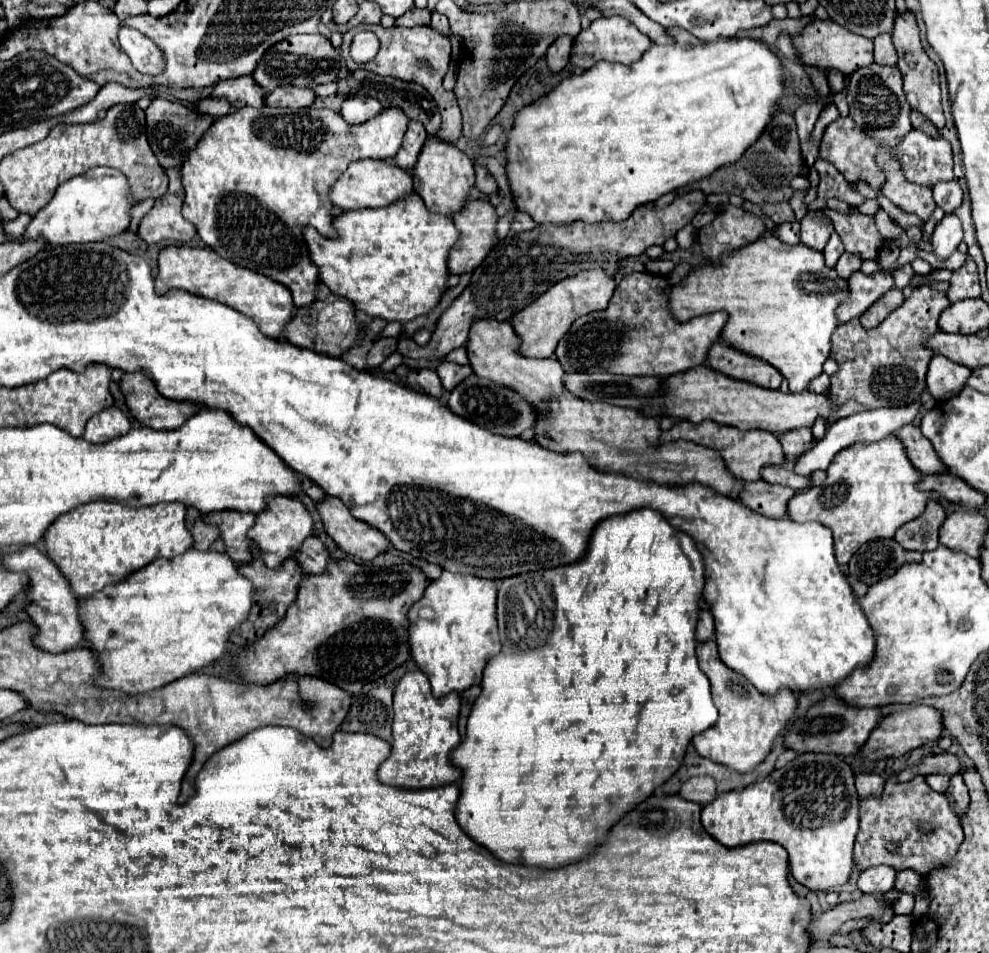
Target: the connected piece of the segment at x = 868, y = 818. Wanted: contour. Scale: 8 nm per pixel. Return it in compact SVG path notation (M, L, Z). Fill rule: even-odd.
M915 776L903 784L891 778L879 798L861 800L861 828L855 840L855 862L861 870L887 864L895 870L913 868L925 876L947 866L955 858L961 842L963 830L947 798L931 790L923 776ZM919 824L931 824L933 828L925 832Z

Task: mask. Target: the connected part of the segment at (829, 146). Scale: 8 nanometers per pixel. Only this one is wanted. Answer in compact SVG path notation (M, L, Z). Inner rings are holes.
M847 116L847 118L839 118L835 122L831 122L825 128L825 134L821 138L821 146L819 146L819 156L827 162L831 162L845 178L847 182L857 182L857 180L865 180L871 188L881 188L881 184L885 182L883 172L879 170L879 166L875 164L875 142Z

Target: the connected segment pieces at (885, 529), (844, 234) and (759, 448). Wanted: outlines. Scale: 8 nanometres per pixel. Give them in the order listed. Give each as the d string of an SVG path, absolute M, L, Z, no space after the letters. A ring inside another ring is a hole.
M887 436L873 444L855 444L837 454L831 468L827 468L827 488L809 486L807 490L799 490L791 502L789 502L789 516L795 522L821 522L833 532L835 538L835 556L839 564L847 564L849 558L859 550L861 544L875 540L875 538L893 538L895 530L899 530L909 520L917 518L927 502L931 500L931 492L919 490L923 474L915 470L915 466L909 462L907 452L901 446L901 440L897 436Z
M823 208L823 210L831 218L835 232L841 236L845 250L859 254L863 260L878 259L879 251L883 248L885 240L877 232L873 216L865 216L859 212L839 214L829 208Z
M705 420L701 424L693 424L693 422L679 422L677 426L673 426L671 430L663 432L661 436L661 442L669 442L669 440L691 440L691 442L697 442L697 444L703 444L703 446L709 446L709 448L715 448L727 468L741 480L745 482L755 482L755 480L761 480L761 470L769 464L783 464L785 462L785 454L783 454L783 446L779 442L779 438L771 432L765 432L765 430L747 430L747 432L741 432L739 428L735 426L725 426L725 424L717 424L713 420Z

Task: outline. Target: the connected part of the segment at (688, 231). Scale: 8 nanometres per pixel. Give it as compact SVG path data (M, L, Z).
M691 224L679 230L675 236L678 247L685 250L688 249L694 243L696 233L697 229Z

